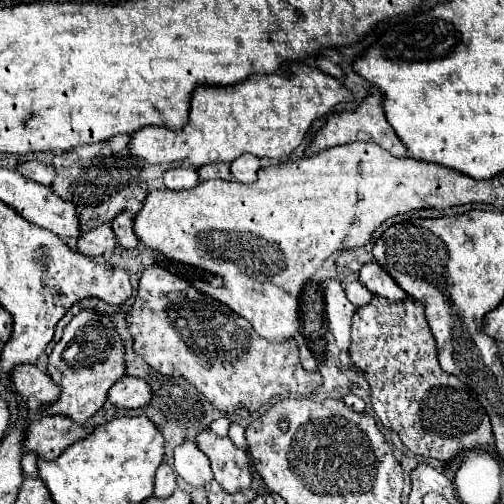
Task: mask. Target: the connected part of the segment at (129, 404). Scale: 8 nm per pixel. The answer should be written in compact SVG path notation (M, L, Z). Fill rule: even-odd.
M124 375L108 391L108 401L120 409L142 409L150 403L152 391L150 385L138 377Z

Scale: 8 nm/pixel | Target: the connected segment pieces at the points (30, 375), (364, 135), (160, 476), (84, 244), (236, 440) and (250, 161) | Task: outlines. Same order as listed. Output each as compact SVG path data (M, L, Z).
M36 365L16 367L16 371L12 371L12 385L20 397L38 401L40 405L50 405L62 395L62 389L54 381L50 381L50 377Z
M370 93L370 97L366 97L358 109L354 111L342 111L342 113L332 113L324 127L320 127L320 131L316 133L316 137L312 139L312 143L308 145L308 151L318 153L324 151L326 147L336 147L336 145L346 145L346 143L354 143L354 141L374 141L380 147L384 147L388 153L396 155L396 157L404 157L406 155L406 147L404 143L396 137L394 129L388 127L386 115L382 111L382 95L380 93Z
M164 461L162 467L158 467L156 477L154 477L154 495L156 497L170 497L176 489L176 477L170 465Z
M106 223L102 227L96 227L90 233L80 235L76 251L82 253L82 255L86 255L86 257L98 257L98 255L114 251L114 247L116 247L114 233L110 231L110 225Z
M232 423L232 425L230 425L230 433L228 433L228 437L232 439L232 443L234 443L236 447L240 447L240 449L244 449L244 451L248 453L248 443L246 443L246 437L244 437L244 427L242 427L242 425Z
M246 153L246 155L238 157L236 161L232 161L230 171L232 171L232 175L234 175L236 181L240 181L240 183L250 183L250 181L256 179L256 171L260 169L260 165L262 165L262 161L260 161L258 157Z

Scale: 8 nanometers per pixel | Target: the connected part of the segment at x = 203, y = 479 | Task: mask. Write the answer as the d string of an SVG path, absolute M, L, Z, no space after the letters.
M184 441L182 445L178 445L178 447L174 449L174 469L176 469L176 473L178 473L186 483L190 483L192 487L206 487L206 485L214 479L208 457L206 457L202 451L198 451L198 447L196 447L194 441Z

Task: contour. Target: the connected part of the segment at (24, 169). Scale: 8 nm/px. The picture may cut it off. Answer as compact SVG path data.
M26 161L20 163L16 167L16 171L24 177L28 177L30 181L36 181L40 185L50 185L54 181L54 167L46 165L46 163L38 163L38 161Z

